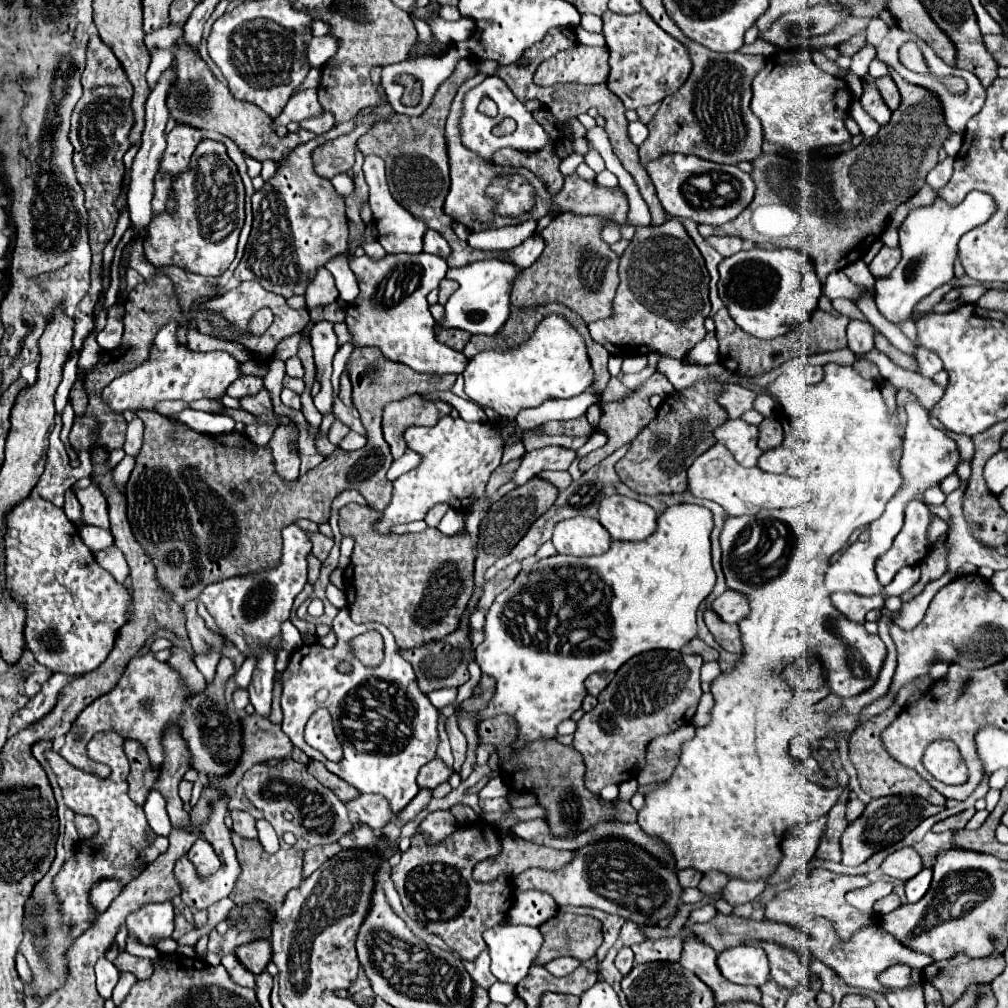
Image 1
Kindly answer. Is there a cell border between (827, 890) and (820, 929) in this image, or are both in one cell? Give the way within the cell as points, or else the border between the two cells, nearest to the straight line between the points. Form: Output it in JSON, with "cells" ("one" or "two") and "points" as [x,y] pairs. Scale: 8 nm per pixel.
{"cells":"two","points":[[804,928],[811,920],[820,917],[832,920],[832,923],[835,924],[836,935],[839,935],[840,939],[850,939],[861,928]]}

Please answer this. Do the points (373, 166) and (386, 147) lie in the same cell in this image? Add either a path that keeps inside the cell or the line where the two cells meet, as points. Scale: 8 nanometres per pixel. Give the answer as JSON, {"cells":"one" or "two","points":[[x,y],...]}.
{"cells":"two","points":[[365,155],[379,156],[379,158],[385,161],[387,184],[391,196],[408,213],[411,213],[417,220],[421,220],[421,222],[427,225]]}

